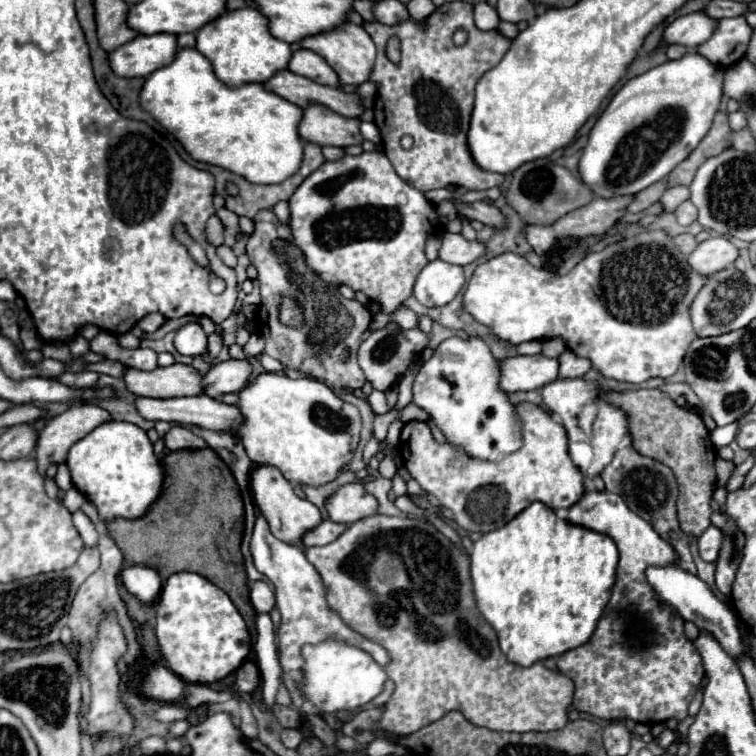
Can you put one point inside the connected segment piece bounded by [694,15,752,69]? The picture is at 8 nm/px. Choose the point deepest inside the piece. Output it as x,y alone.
728,43

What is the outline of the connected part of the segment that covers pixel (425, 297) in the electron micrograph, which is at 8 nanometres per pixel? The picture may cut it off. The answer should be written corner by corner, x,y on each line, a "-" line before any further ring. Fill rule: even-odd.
446,261
428,263
414,285
414,297
426,307
442,307
450,303
464,287
464,269

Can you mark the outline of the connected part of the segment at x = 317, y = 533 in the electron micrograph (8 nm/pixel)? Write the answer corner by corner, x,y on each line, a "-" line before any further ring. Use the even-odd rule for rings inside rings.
324,519
320,525
316,525
314,529
310,529
310,531
304,533
302,545
304,545
304,547
312,547
312,545
328,545
328,543
332,543
344,529
346,529
346,525
332,523
332,521
328,521
328,519

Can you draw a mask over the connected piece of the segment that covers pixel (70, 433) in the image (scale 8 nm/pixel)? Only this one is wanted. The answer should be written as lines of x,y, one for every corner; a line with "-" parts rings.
74,403
64,413
52,417
36,439
34,457
38,463
38,471
44,475
52,463
64,463
68,457
68,449
108,419
108,411
92,403

